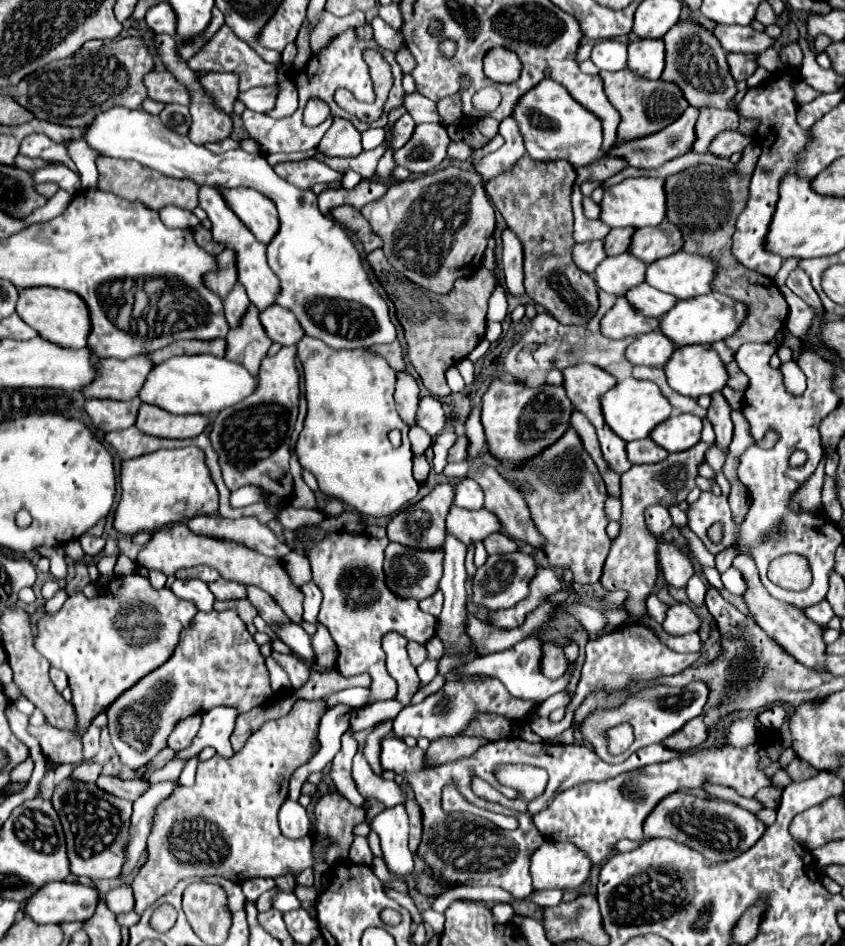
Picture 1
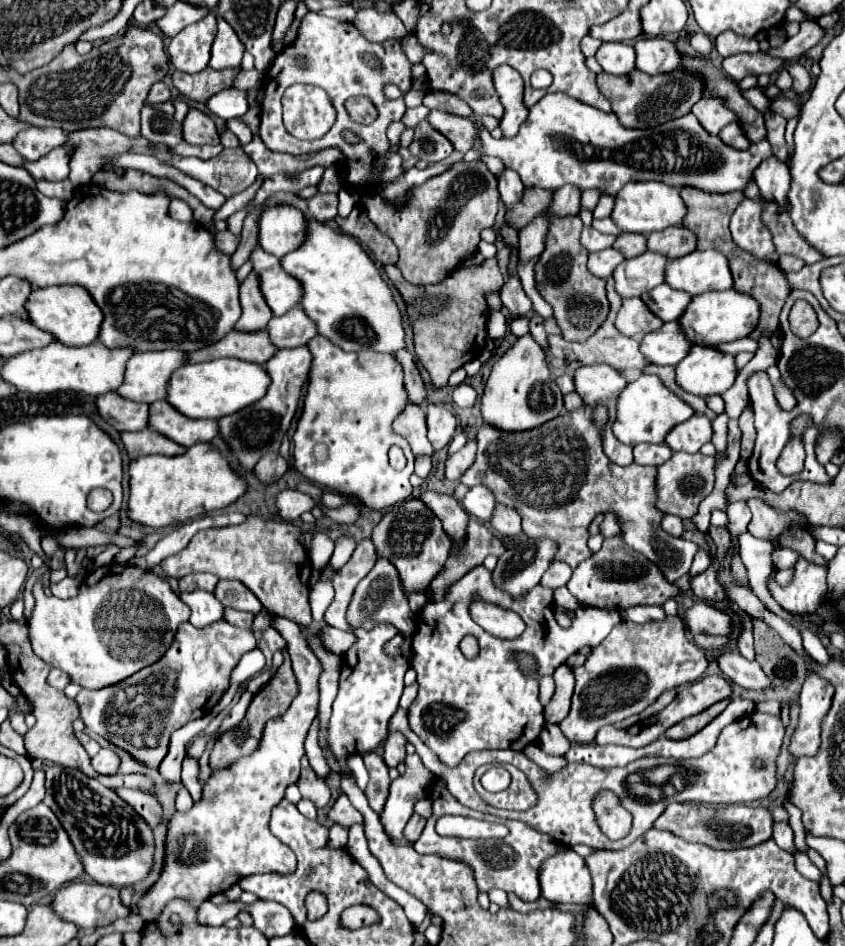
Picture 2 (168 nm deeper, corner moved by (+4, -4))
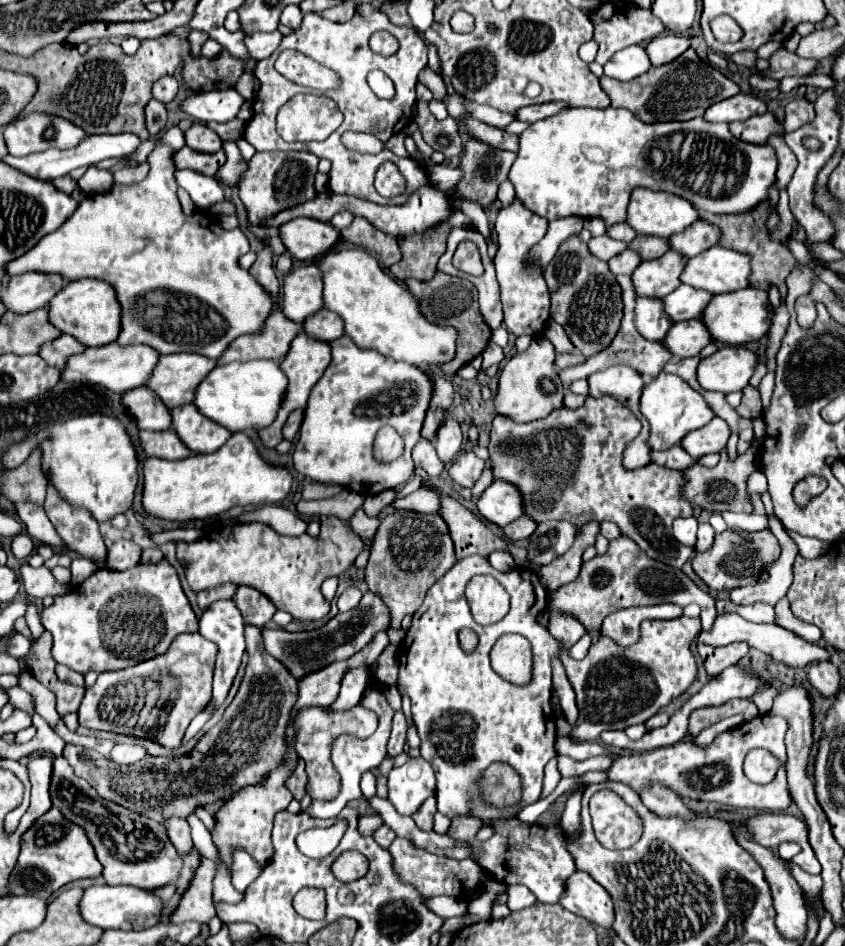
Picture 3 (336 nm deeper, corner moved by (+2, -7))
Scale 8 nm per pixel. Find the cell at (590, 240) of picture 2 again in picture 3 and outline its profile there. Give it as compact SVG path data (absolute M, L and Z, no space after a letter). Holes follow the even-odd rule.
M604 234L604 236L598 236L598 238L592 238L592 240L588 242L588 248L590 248L590 252L592 252L596 258L604 260L604 262L608 262L612 256L620 254L620 252L622 252L626 246L628 246L626 242L614 240L614 238L610 238L608 234Z

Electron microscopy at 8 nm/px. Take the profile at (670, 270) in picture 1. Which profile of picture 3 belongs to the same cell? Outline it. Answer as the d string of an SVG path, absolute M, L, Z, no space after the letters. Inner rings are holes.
M714 246L688 260L682 282L712 294L734 292L748 286L750 256L722 246Z

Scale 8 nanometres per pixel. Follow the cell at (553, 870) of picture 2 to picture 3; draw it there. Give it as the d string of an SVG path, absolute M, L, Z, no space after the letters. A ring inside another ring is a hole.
M578 870L570 878L570 884L566 886L566 896L562 896L560 904L578 916L584 916L586 920L590 920L600 928L606 928L606 930L612 928L612 922L614 922L612 898L586 872Z

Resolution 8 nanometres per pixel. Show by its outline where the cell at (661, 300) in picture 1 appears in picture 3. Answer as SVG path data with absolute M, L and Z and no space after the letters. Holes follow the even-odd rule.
M682 284L680 288L676 288L670 296L664 298L664 308L668 312L668 316L674 322L680 320L690 320L690 318L698 318L702 316L704 308L708 306L708 302L712 300L714 294L694 288L694 286L686 286Z

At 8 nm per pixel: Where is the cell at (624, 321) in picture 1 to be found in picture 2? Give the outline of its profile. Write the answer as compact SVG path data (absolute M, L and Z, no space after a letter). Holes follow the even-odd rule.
M634 297L622 301L614 325L626 337L642 337L650 331L656 331L662 325L662 321Z

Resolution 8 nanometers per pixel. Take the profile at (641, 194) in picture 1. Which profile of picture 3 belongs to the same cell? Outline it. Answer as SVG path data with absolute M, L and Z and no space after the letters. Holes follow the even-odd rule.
M636 188L628 206L628 224L638 234L670 238L700 220L698 210L684 198L670 192Z

